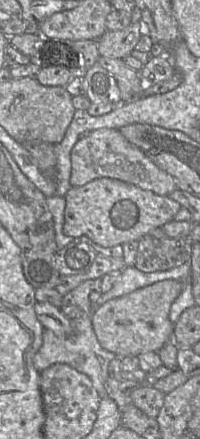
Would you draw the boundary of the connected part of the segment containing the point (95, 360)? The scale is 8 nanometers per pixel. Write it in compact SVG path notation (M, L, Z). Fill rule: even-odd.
M92 314L77 319L69 319L72 325L72 333L66 337L58 337L52 330L43 328L42 345L34 355L33 364L38 372L55 363L67 364L88 376L100 398L103 399L109 396L105 383L109 377L109 363L116 355L102 348L98 342L93 330L91 316Z

